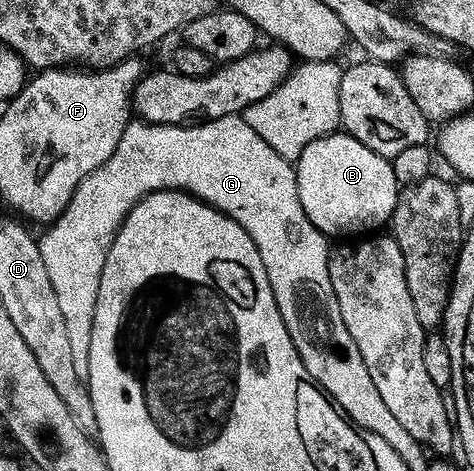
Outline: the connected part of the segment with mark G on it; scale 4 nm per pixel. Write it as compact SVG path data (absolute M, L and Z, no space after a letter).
M236 114L217 120L204 120L191 126L150 125L140 119L130 120L111 159L107 159L107 163L103 163L82 179L67 207L46 228L49 230L43 235L40 234L37 246L43 255L47 275L51 278L51 287L55 287L55 295L59 295L59 308L63 310L63 320L71 342L71 363L75 363L75 372L84 378L89 376L93 312L95 299L99 295L99 275L103 271L107 251L133 204L160 189L178 189L190 193L193 197L215 206L229 218L235 219L247 231L259 250L260 259L263 260L271 291L275 295L275 303L279 307L279 315L310 377L338 406L354 405L353 410L347 413L347 417L357 428L366 429L387 439L387 443L391 443L391 447L399 451L416 450L417 441L411 439L411 435L407 435L407 431L399 424L399 419L391 415L387 403L379 399L379 390L371 380L367 363L363 363L363 355L359 355L355 339L351 339L347 327L343 327L343 319L339 315L339 301L331 286L329 271L331 251L329 246L327 247L328 240L326 234L318 231L310 223L306 212L303 211L298 195L296 168L292 162L283 159L277 151L264 143L263 139L248 127L245 119Z

